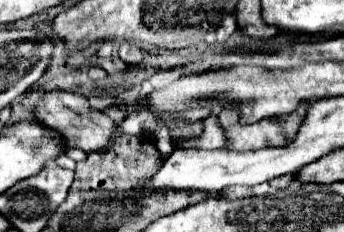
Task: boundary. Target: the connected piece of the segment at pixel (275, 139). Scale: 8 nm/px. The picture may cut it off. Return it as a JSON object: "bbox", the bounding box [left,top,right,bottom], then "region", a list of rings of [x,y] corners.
{"bbox":[218,102,308,150],"region":[[[302,102],[302,106],[298,106],[298,110],[290,116],[268,118],[256,124],[240,124],[238,110],[226,108],[218,114],[218,122],[226,130],[230,140],[234,140],[236,144],[242,142],[242,148],[234,148],[234,150],[276,148],[276,146],[288,146],[288,142],[296,136],[306,116],[306,110],[308,110],[308,104]]]}

